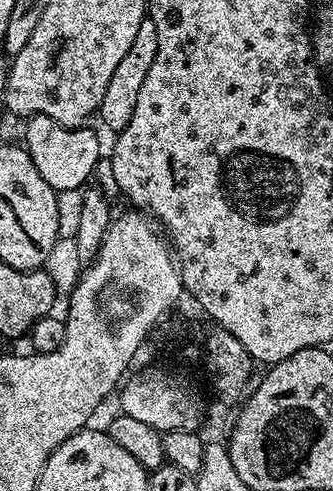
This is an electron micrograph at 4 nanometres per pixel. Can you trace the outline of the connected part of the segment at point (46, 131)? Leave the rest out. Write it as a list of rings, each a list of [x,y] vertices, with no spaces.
[[[32,116],[25,121],[26,140],[24,147],[27,154],[36,162],[36,170],[40,170],[40,178],[52,186],[54,192],[81,189],[86,179],[95,175],[98,160],[104,156],[102,144],[90,126],[66,128],[47,116]]]

